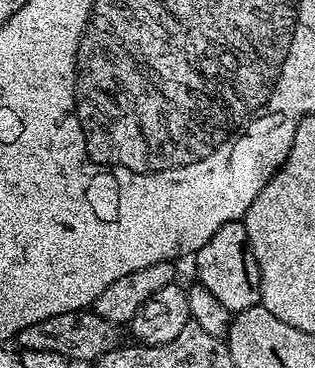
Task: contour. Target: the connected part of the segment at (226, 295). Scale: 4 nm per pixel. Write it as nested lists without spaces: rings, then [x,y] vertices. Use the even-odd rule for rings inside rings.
[[[230,221],[205,243],[205,247],[198,249],[193,255],[195,261],[195,273],[198,284],[205,287],[224,306],[234,315],[245,311],[249,307],[260,304],[259,284],[261,275],[253,272],[253,261],[249,256],[247,248],[247,232],[242,221]]]

